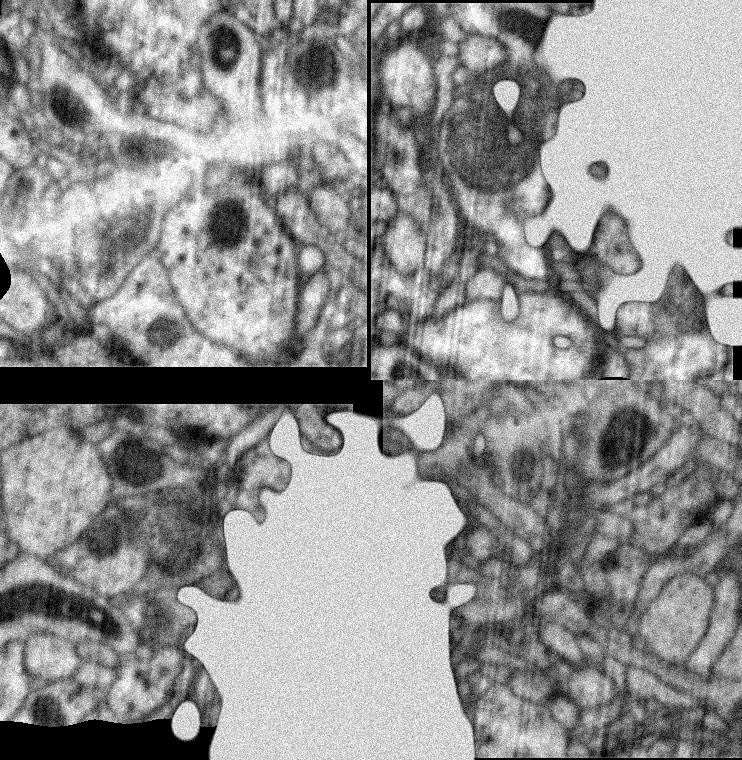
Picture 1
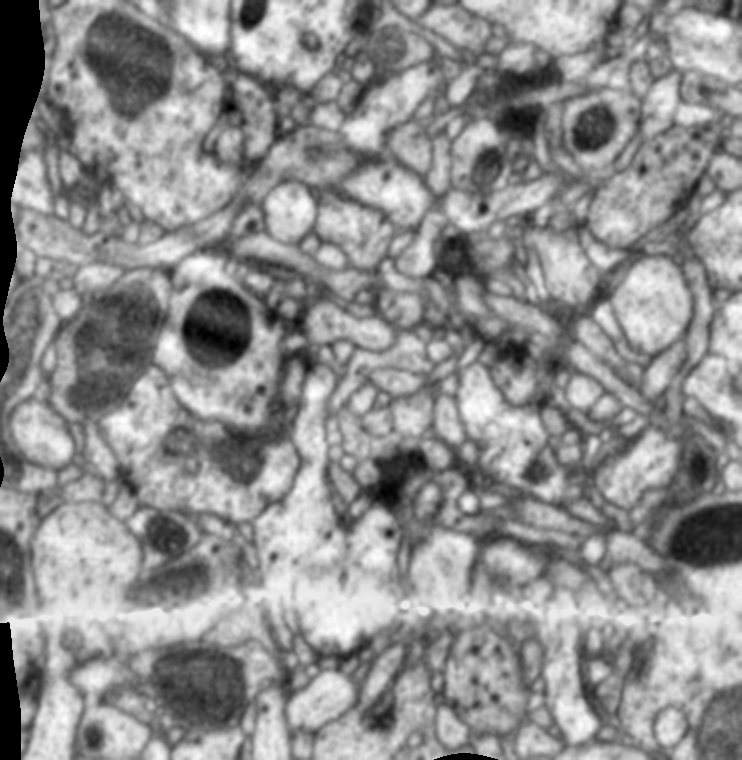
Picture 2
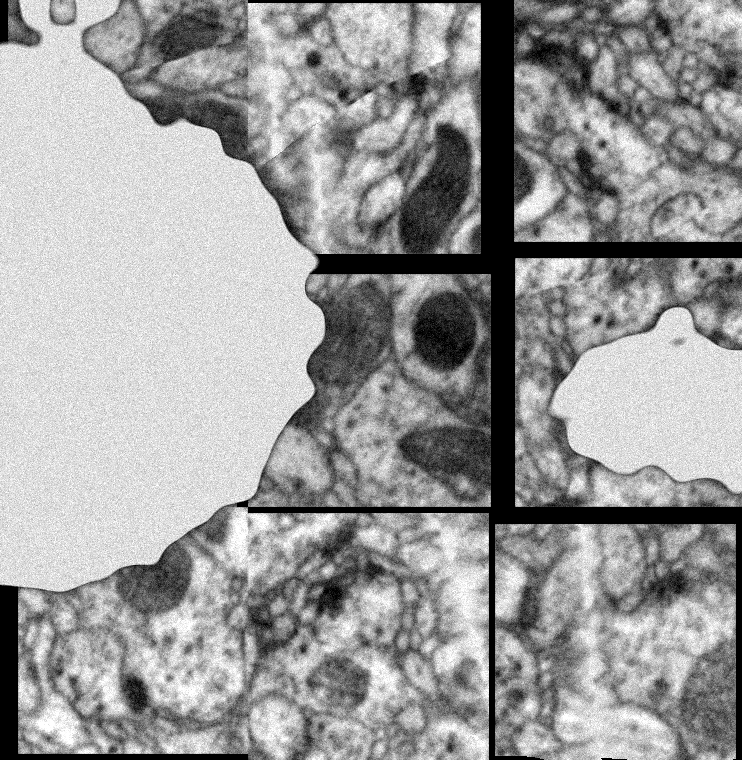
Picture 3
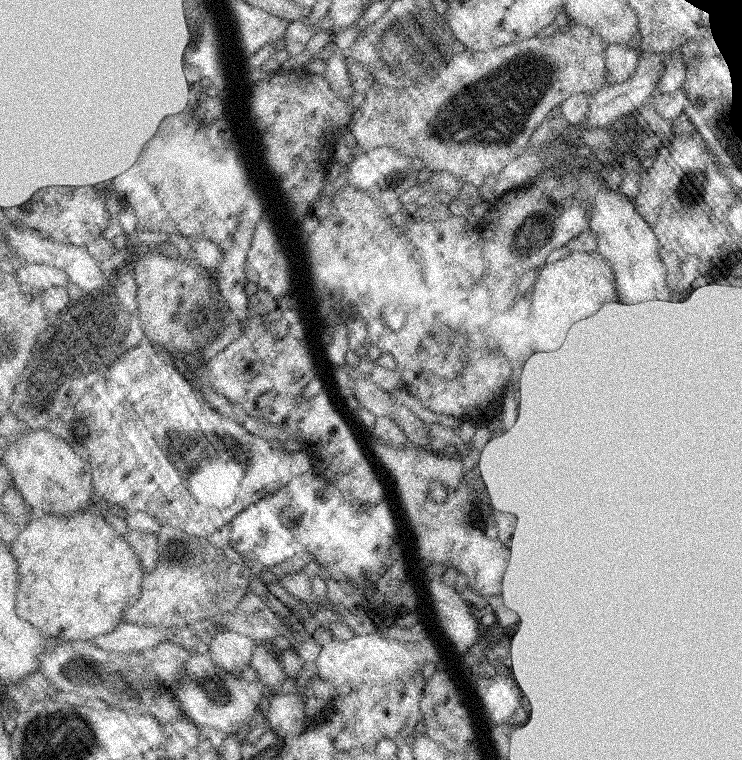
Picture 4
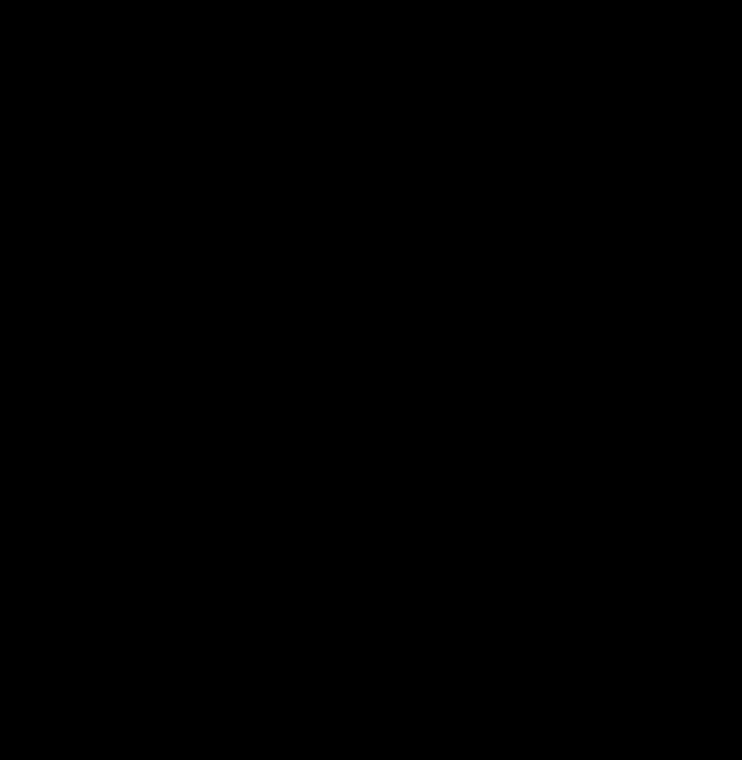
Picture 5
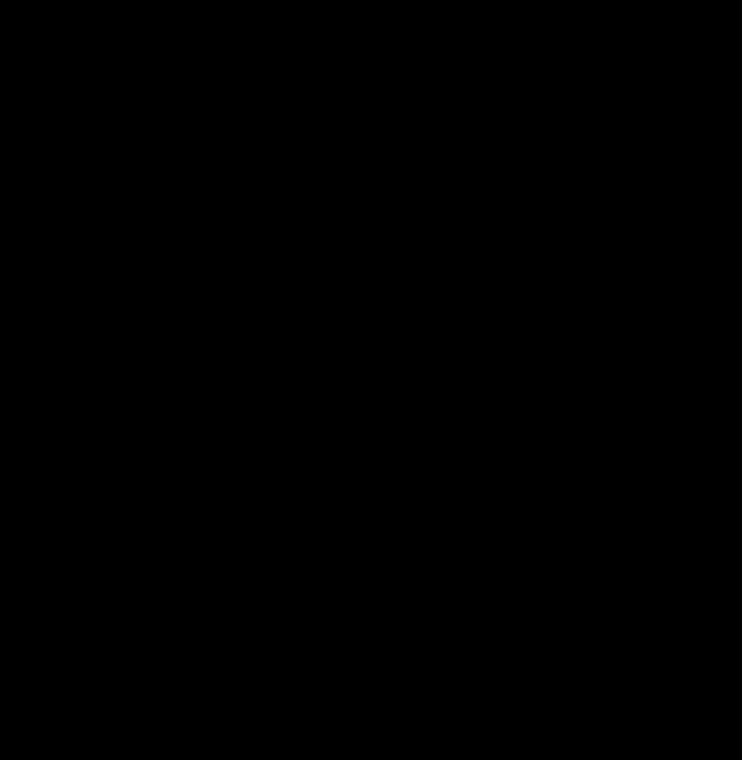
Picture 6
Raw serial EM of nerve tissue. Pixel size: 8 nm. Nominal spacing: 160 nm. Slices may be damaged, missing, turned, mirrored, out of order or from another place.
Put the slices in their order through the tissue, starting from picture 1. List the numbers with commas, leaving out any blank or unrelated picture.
1, 2, 3, 4

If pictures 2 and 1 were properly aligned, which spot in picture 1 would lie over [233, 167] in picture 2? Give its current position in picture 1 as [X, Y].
[235, 72]

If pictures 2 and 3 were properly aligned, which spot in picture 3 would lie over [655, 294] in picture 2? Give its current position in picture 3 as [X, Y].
[375, 12]

